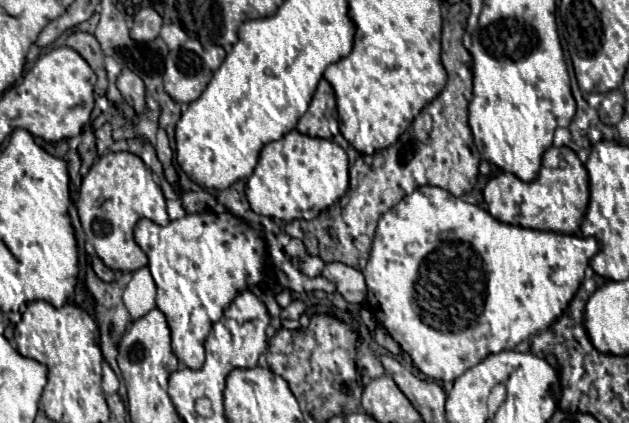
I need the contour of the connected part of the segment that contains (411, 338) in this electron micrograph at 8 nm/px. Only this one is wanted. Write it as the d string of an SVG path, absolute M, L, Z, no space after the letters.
M420 186L416 188L410 196L404 196L394 208L390 208L378 222L378 230L372 242L370 258L367 259L366 267L362 272L366 276L366 286L368 286L368 302L374 318L386 328L386 318L388 318L388 334L406 350L414 364L430 378L436 382L454 382L458 376L462 376L468 368L480 364L486 356L502 352L502 350L512 350L516 344L522 340L532 338L534 334L546 330L560 314L566 310L570 300L574 298L582 278L584 270L588 268L592 256L600 250L600 242L596 238L582 238L582 236L568 236L568 234L558 234L558 232L542 232L542 230L530 230L522 226L510 226L504 222L498 222L492 218L484 208L476 204L468 204L456 196L452 196L448 190L436 188L436 186Z

